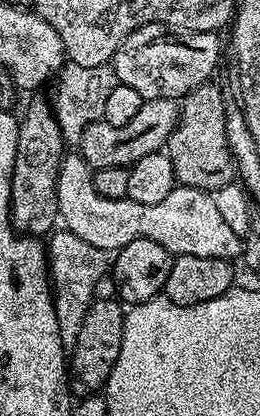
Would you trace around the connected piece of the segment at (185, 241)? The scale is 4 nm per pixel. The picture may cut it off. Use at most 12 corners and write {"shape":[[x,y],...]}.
{"shape":[[66,155],[59,220],[105,254],[151,238],[174,257],[236,261],[242,237],[213,196],[178,186],[155,206],[103,198]]}

